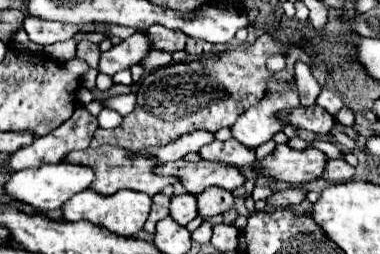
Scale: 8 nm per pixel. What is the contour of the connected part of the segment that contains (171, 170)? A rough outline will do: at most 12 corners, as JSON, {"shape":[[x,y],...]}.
{"shape":[[183,159],[159,164],[157,173],[176,176],[199,195],[207,187],[245,185],[239,167]]}

